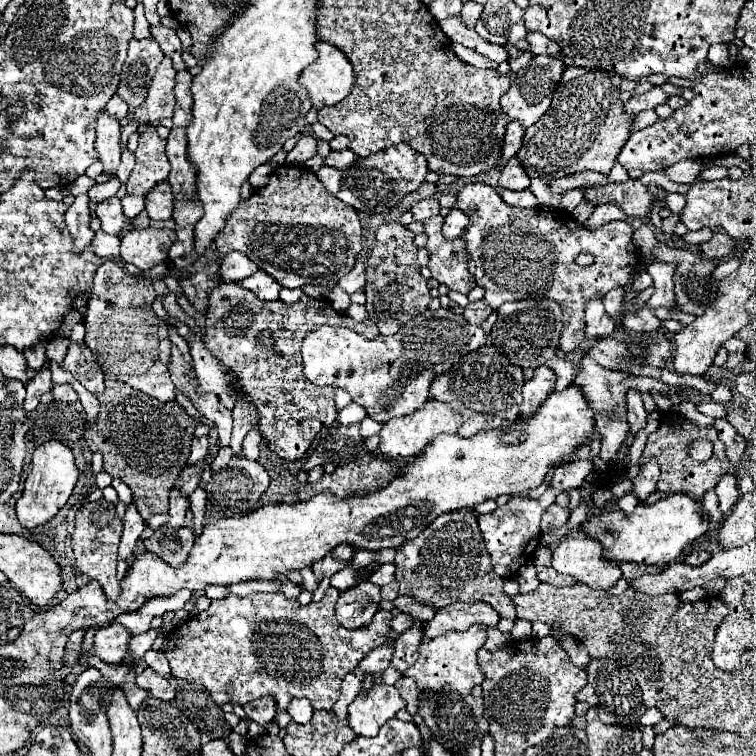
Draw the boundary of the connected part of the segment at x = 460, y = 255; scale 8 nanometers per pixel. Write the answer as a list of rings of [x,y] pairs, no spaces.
[[[441,215],[425,221],[427,249],[431,253],[427,267],[433,275],[433,279],[447,285],[451,291],[459,291],[459,293],[467,295],[475,287],[475,279],[467,271],[463,239],[453,239],[453,241],[443,239],[441,225],[443,225]]]

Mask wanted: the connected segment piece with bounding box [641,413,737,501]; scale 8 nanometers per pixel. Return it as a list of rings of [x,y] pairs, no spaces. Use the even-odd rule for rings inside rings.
[[[663,413],[661,415],[661,427],[647,437],[647,445],[645,445],[641,463],[647,457],[655,457],[659,461],[661,477],[657,481],[657,489],[661,493],[665,493],[665,495],[669,495],[669,493],[685,493],[685,495],[701,501],[703,495],[709,489],[715,489],[715,485],[719,483],[719,479],[723,475],[727,475],[727,473],[737,475],[737,467],[727,459],[725,445],[723,445],[723,441],[719,441],[717,431],[709,431],[709,427],[697,427],[691,421],[685,421],[679,413]],[[695,439],[707,439],[707,441],[713,443],[713,457],[707,459],[705,463],[699,463],[699,461],[691,459],[689,449],[685,449],[685,445],[693,443]]]

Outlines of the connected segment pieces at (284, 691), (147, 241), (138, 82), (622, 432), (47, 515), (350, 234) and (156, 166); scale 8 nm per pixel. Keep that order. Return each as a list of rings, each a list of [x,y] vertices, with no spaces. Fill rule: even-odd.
[[[327,587],[323,599],[309,605],[287,599],[283,591],[251,593],[247,597],[227,595],[175,627],[165,643],[165,655],[175,677],[195,681],[213,693],[217,705],[225,701],[245,705],[259,697],[273,697],[277,713],[281,713],[293,699],[305,697],[313,709],[331,709],[343,677],[357,667],[367,651],[387,641],[393,617],[379,609],[369,627],[347,629],[335,617],[337,599],[339,591],[335,587]],[[227,684],[233,688],[232,695],[224,690]]]
[[[147,227],[143,231],[127,231],[121,237],[121,259],[125,263],[133,263],[139,269],[151,269],[157,263],[165,261],[175,241],[173,229],[155,229]]]
[[[153,37],[143,39],[143,41],[131,39],[129,55],[123,63],[121,81],[119,81],[119,89],[117,89],[119,97],[131,109],[139,107],[145,101],[153,75],[155,75],[155,69],[161,61],[163,61],[163,53]]]
[[[583,357],[581,361],[581,373],[575,377],[575,383],[581,385],[581,389],[587,393],[591,407],[595,409],[595,419],[597,419],[597,435],[601,437],[601,451],[599,457],[611,461],[617,455],[617,449],[623,449],[625,439],[629,435],[629,423],[627,423],[627,413],[625,413],[625,393],[627,389],[633,389],[638,386],[638,390],[642,392],[656,389],[659,392],[668,392],[674,390],[659,380],[650,377],[633,377],[626,373],[615,373],[609,369],[603,369],[601,365],[597,365],[591,357]]]
[[[47,441],[39,445],[33,451],[33,461],[31,461],[31,471],[25,479],[25,487],[21,497],[17,499],[17,519],[23,527],[33,529],[41,523],[47,523],[53,519],[53,515],[67,503],[73,487],[77,481],[77,467],[73,461],[73,453],[69,447],[65,447],[59,441]]]
[[[281,165],[273,171],[269,185],[255,189],[253,195],[239,203],[239,211],[234,211],[227,219],[223,231],[215,237],[215,247],[219,253],[241,251],[251,261],[259,265],[265,273],[279,279],[283,287],[295,289],[303,285],[321,285],[329,287],[335,285],[343,275],[347,275],[361,253],[361,219],[359,213],[341,203],[337,197],[327,193],[323,183],[319,183],[317,175],[307,171],[299,165]]]
[[[149,125],[145,133],[141,133],[135,157],[137,161],[127,183],[127,193],[145,195],[155,183],[169,177],[171,165],[165,155],[165,139],[157,135],[157,129],[153,125]]]

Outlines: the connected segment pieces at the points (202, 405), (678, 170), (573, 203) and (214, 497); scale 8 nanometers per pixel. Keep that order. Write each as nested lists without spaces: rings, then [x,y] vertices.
[[[181,379],[179,389],[183,389],[183,393],[191,399],[191,403],[197,405],[197,411],[201,415],[214,423],[218,431],[219,445],[221,447],[227,447],[229,445],[229,435],[231,435],[231,411],[227,411],[219,403],[219,399],[215,395],[199,397],[191,379]]]
[[[685,159],[685,161],[679,161],[679,163],[671,165],[664,171],[664,174],[675,183],[693,183],[695,177],[703,169],[705,169],[703,159]]]
[[[569,189],[567,191],[567,195],[563,195],[563,199],[561,199],[561,209],[563,211],[567,211],[567,213],[571,213],[577,205],[579,205],[579,201],[583,199],[583,191],[579,191],[579,189]]]
[[[233,457],[227,467],[221,471],[213,473],[209,483],[205,485],[207,491],[207,511],[213,517],[241,517],[249,511],[255,509],[259,497],[267,491],[269,487],[269,475],[265,467],[257,461],[249,461],[245,457]]]

